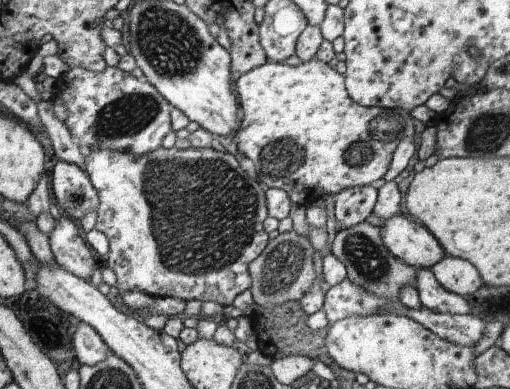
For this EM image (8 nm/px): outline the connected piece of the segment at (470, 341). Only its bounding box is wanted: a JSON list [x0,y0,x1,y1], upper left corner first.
[408,305,486,347]

